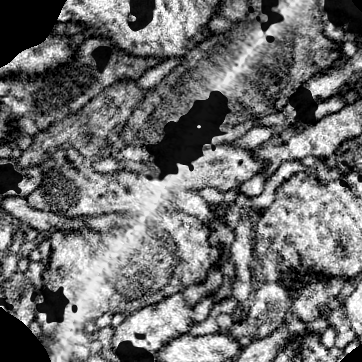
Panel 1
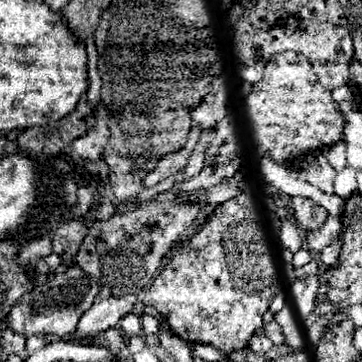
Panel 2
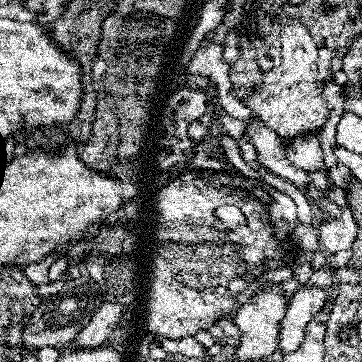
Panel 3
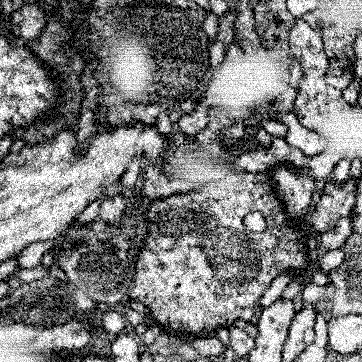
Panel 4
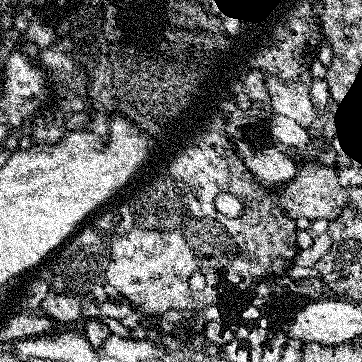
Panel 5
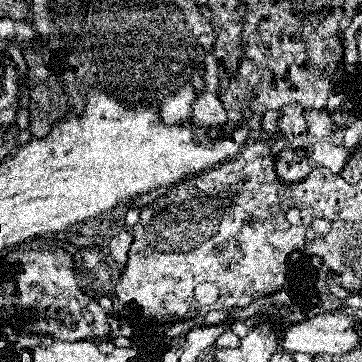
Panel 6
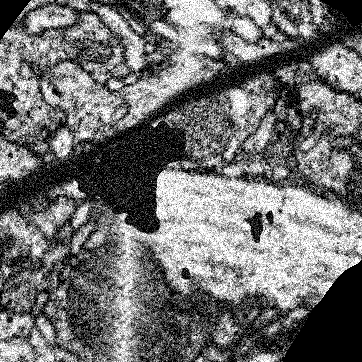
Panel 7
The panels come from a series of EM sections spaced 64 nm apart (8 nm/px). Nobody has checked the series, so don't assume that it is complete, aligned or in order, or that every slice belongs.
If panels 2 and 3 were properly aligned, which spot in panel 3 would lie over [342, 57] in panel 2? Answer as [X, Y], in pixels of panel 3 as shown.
[351, 48]

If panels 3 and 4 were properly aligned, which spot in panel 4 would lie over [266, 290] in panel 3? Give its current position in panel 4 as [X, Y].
[278, 292]

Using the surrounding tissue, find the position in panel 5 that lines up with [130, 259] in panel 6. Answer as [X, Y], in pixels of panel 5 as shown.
[113, 239]

